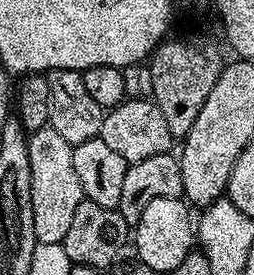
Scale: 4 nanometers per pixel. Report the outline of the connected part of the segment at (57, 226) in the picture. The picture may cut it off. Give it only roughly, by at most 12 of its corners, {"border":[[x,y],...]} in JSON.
{"border":[[28,137],[38,243],[62,244],[84,200],[74,146]]}

